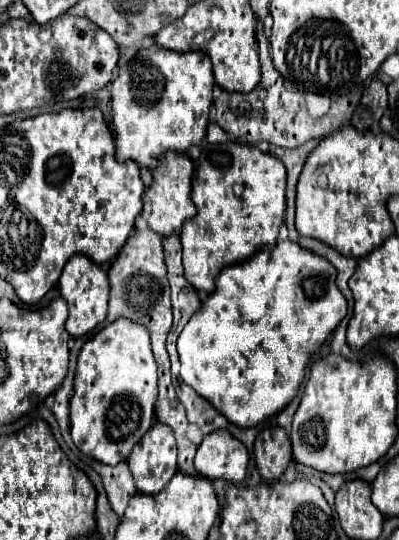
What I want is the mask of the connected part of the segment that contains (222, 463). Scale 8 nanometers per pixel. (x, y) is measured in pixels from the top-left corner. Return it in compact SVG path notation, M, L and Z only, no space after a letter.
M214 430L198 446L194 468L208 480L242 484L246 478L248 450L226 430Z

